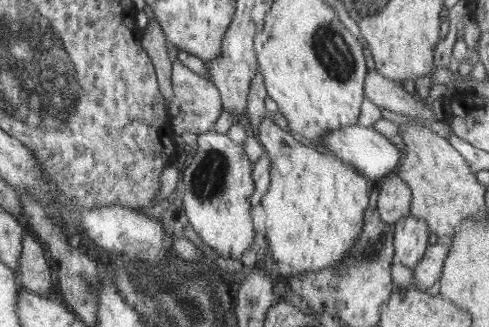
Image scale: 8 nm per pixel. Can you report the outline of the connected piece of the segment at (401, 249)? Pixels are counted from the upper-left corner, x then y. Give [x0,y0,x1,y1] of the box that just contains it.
[394,214,428,270]

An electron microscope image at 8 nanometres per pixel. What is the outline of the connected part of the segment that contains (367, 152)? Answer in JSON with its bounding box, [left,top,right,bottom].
[315,124,402,182]

